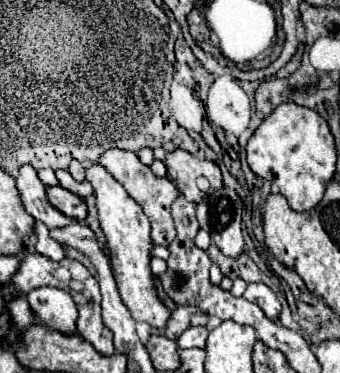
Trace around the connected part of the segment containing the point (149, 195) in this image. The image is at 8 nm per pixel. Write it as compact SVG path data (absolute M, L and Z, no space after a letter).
M111 148L99 158L99 162L101 162L101 166L105 166L113 174L113 178L117 178L125 186L129 196L143 206L143 212L147 214L147 218L151 222L151 240L153 240L153 244L169 246L171 240L175 238L175 226L173 226L173 218L171 218L171 204L179 196L179 190L175 188L175 184L169 178L155 176L149 166L141 164L141 160L137 158L135 152Z

